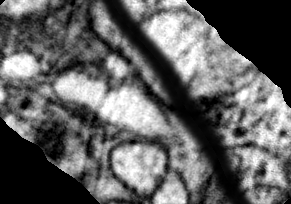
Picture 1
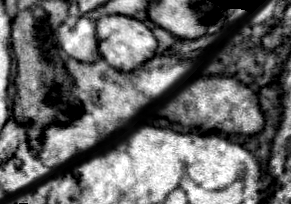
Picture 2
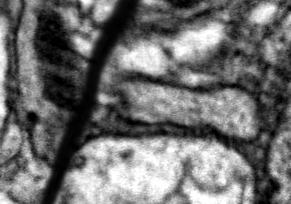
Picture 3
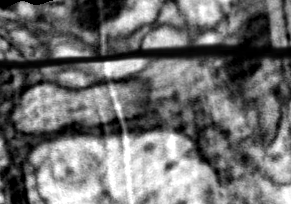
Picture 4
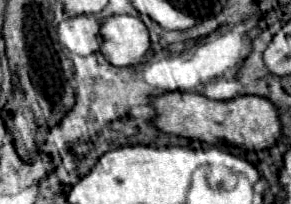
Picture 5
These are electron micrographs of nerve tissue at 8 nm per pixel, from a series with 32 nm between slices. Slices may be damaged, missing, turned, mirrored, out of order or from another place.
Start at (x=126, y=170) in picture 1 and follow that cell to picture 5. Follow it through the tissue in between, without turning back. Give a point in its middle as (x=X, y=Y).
(x=124, y=38)

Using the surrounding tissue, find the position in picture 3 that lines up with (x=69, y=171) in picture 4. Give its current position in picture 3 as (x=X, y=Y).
(x=211, y=176)

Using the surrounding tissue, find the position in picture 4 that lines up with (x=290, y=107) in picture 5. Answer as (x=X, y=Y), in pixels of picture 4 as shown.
(x=2, y=95)

